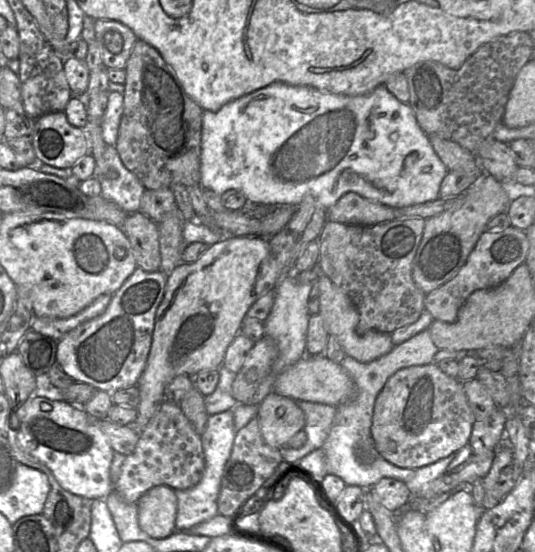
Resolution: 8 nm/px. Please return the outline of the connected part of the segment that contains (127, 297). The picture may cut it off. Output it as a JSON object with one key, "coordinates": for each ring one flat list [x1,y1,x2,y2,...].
{"coordinates":[[136,267,122,286,112,295,111,301,102,314,81,323,57,341,56,364,74,382,83,382,110,394,136,385,146,365,155,323,155,313,164,295,166,280,166,276,160,270,146,272]]}

